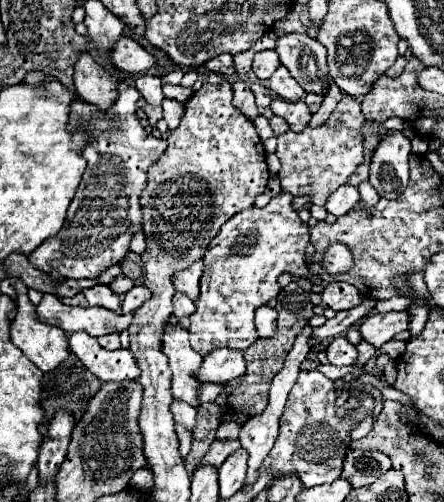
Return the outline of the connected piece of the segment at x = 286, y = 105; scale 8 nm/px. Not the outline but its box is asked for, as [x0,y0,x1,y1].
[271,98,311,132]

